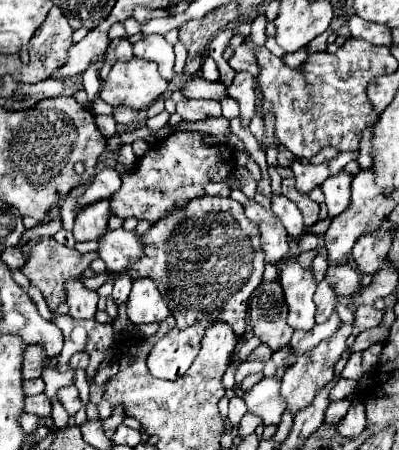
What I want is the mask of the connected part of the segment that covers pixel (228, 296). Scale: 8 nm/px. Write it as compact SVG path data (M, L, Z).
M199 197L191 199L185 209L175 209L175 213L163 217L151 225L151 229L143 235L145 251L143 257L131 265L129 275L131 279L149 277L163 289L163 299L167 301L171 315L177 319L175 327L157 343L147 357L147 367L153 377L159 379L179 379L199 353L199 343L203 331L213 321L227 321L237 335L245 333L245 315L247 315L247 301L253 289L263 281L263 249L259 245L259 227L247 219L243 213L241 203L233 201L231 197Z

